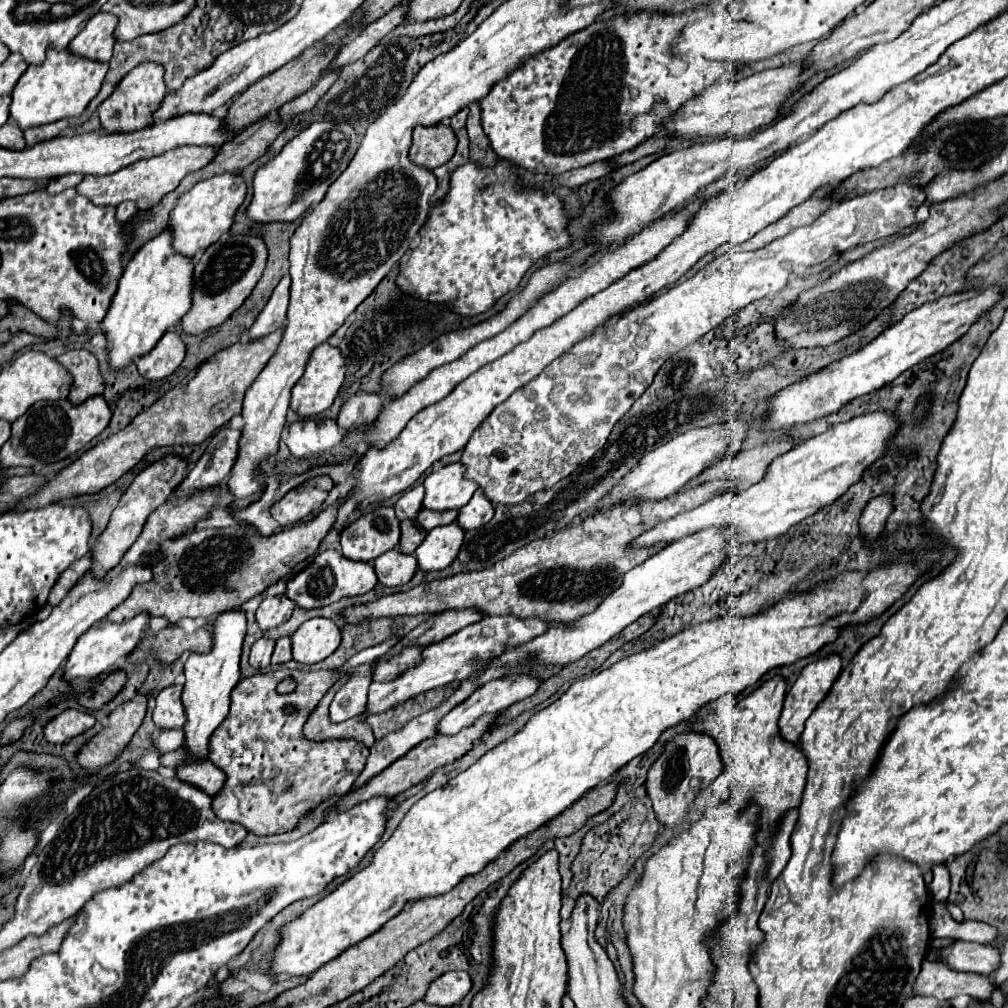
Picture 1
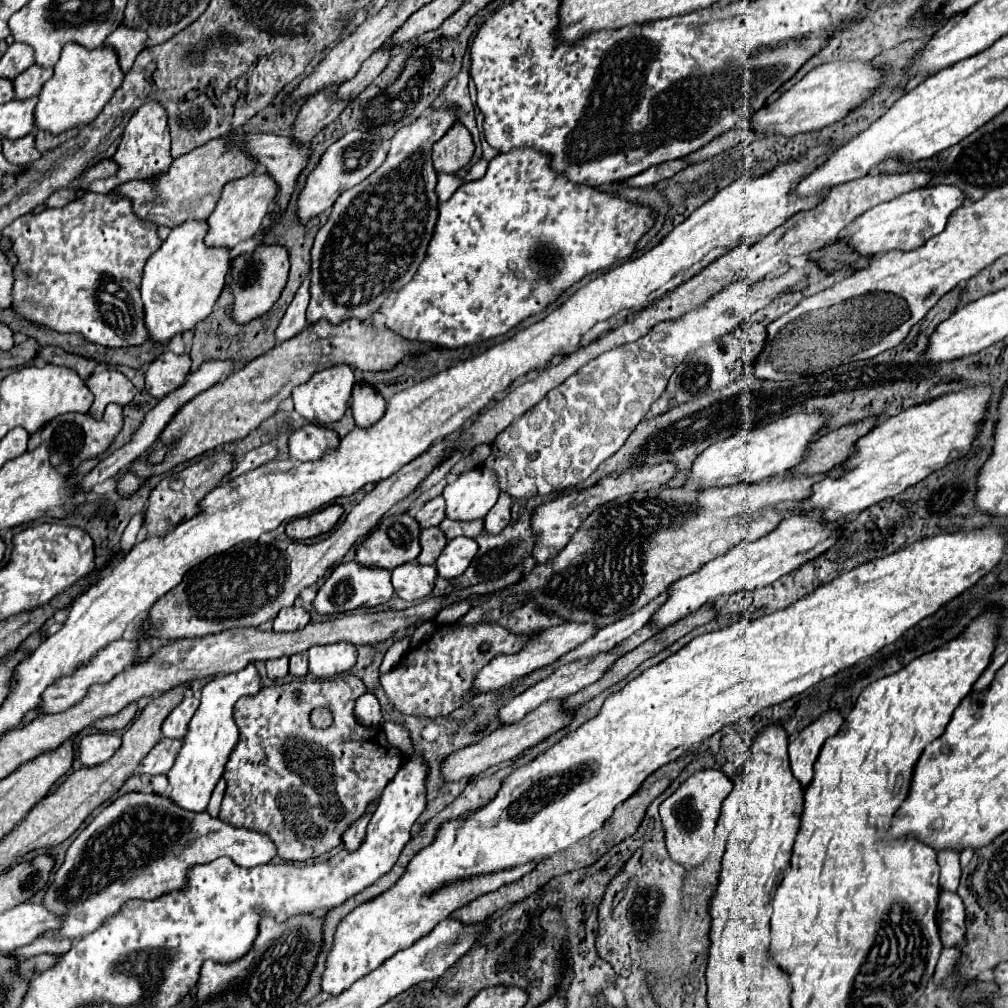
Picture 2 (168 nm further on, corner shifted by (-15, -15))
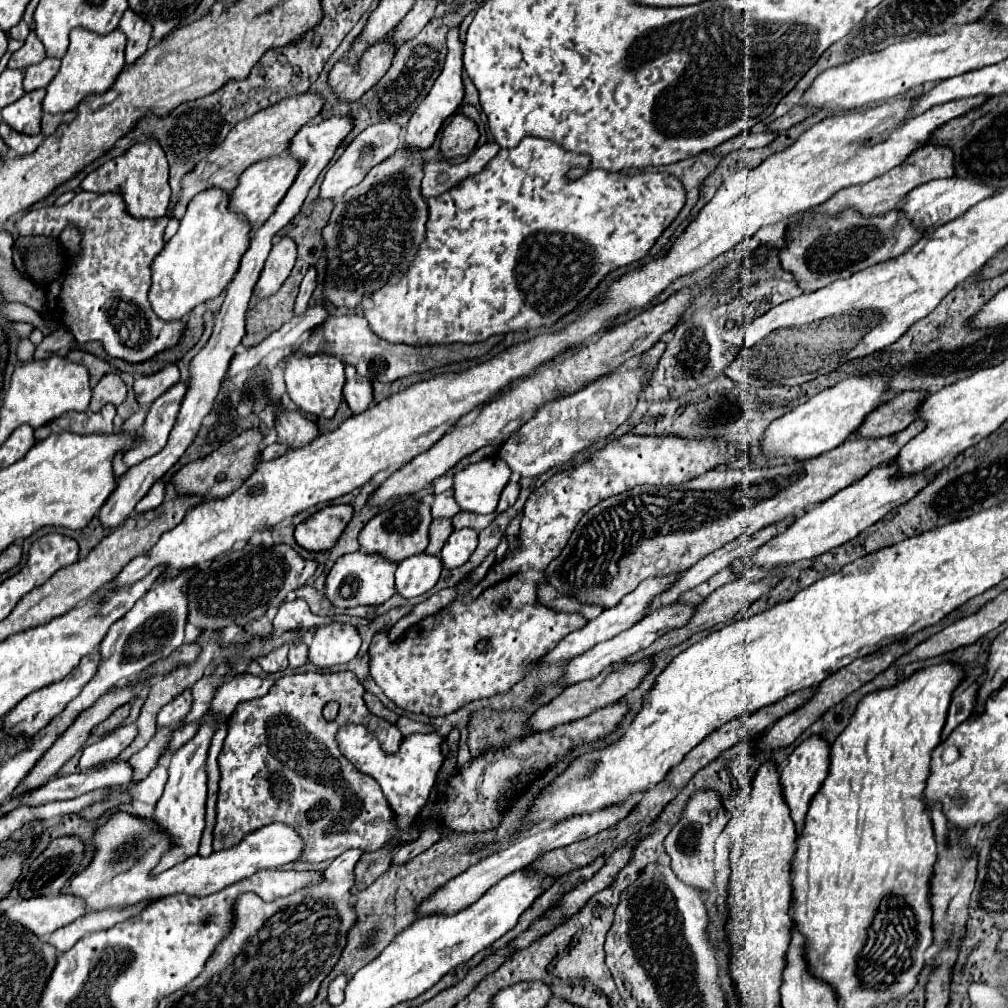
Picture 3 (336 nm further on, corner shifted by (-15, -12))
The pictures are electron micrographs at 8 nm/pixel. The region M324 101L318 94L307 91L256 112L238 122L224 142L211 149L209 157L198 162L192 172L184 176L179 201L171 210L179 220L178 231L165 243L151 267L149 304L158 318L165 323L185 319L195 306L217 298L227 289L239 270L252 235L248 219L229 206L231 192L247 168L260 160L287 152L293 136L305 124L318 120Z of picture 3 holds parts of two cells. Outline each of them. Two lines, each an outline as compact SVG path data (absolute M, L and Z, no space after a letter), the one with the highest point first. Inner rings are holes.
M304 92L291 98L284 98L264 110L256 112L256 114L238 122L229 134L226 135L224 142L217 148L211 149L209 157L201 160L195 165L192 172L189 172L181 180L181 191L177 205L173 206L171 213L175 215L175 219L180 220L184 217L184 211L190 200L203 190L217 187L225 190L225 192L233 192L239 183L240 175L250 166L270 158L287 152L290 142L294 135L299 132L305 124L310 121L318 120L320 110L324 106L324 98L321 98L314 92Z
M217 187L196 194L179 220L176 235L153 260L149 304L165 323L185 319L195 306L217 298L237 274L242 255L249 248L252 231L248 219L231 210L230 199L231 193Z

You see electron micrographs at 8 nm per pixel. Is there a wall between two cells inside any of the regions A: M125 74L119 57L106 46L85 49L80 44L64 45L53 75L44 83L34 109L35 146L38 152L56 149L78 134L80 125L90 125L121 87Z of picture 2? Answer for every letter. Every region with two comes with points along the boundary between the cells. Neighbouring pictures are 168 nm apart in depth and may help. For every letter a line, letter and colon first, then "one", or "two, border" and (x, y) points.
A: two, border (77, 128), (73, 127), (57, 134), (38, 129), (35, 131)

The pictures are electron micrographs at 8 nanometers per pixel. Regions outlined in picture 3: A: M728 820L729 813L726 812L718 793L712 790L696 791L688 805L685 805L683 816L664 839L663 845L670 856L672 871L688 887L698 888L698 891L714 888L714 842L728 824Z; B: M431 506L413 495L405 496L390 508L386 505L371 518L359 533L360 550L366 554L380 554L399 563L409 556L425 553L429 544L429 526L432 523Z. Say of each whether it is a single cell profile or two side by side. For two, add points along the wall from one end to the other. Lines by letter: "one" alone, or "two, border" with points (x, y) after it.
A: one
B: one

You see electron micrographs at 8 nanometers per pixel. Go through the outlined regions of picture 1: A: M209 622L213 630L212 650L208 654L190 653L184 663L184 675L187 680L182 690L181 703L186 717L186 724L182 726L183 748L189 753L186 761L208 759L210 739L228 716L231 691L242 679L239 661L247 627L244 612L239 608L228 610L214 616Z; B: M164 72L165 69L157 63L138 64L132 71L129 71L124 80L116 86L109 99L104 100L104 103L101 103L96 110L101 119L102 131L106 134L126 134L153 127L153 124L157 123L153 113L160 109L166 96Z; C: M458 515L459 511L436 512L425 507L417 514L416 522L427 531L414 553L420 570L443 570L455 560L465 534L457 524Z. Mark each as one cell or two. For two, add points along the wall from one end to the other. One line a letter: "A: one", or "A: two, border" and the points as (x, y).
A: one
B: one
C: two, border (455, 521), (436, 525), (427, 531)

